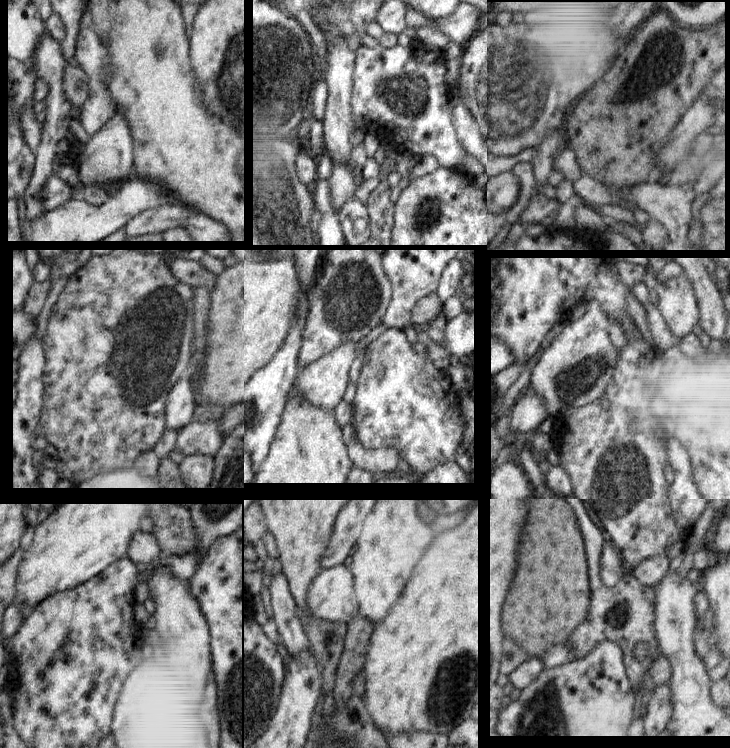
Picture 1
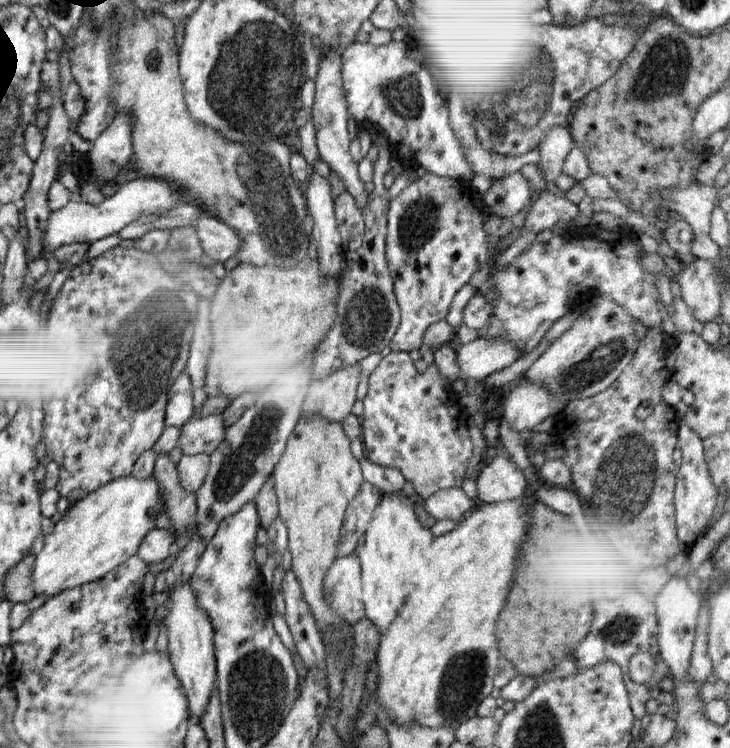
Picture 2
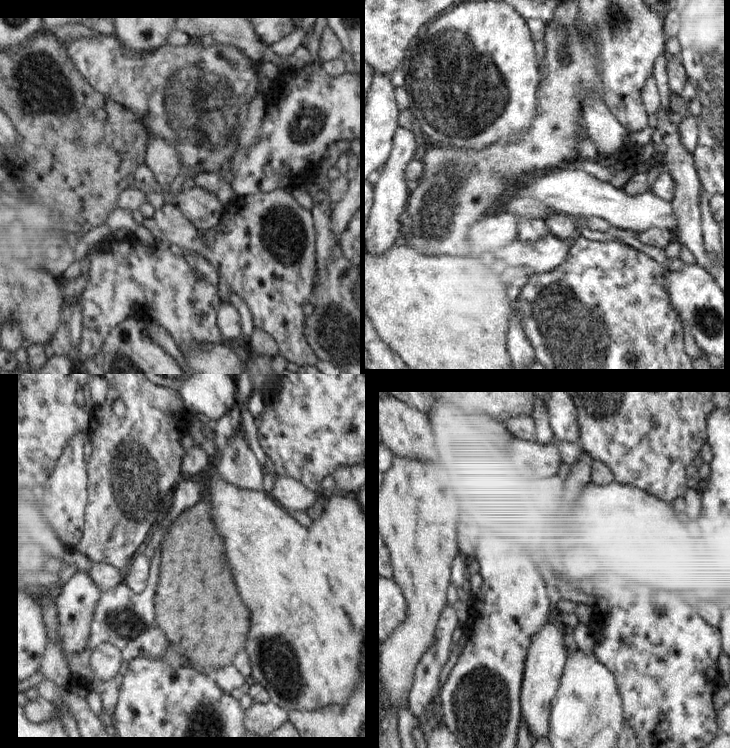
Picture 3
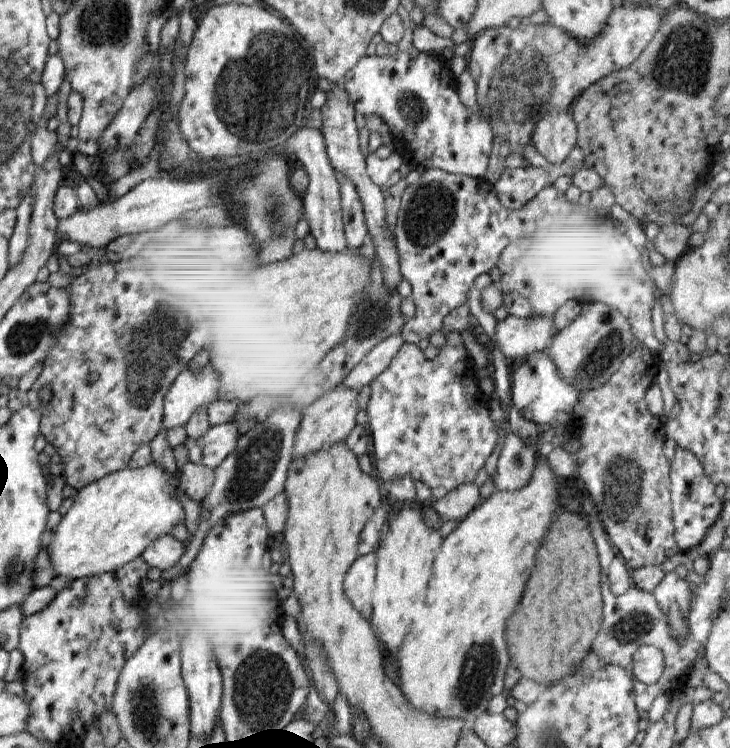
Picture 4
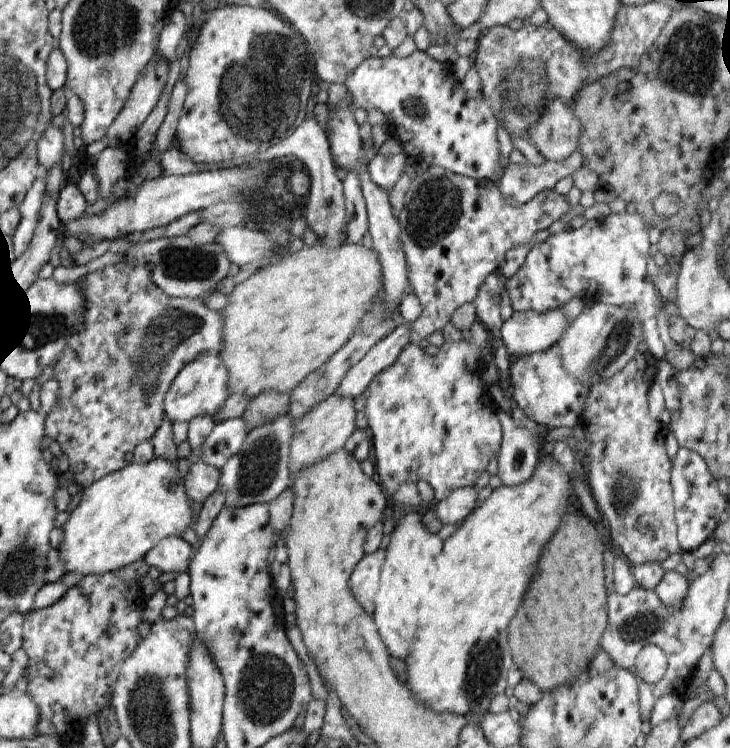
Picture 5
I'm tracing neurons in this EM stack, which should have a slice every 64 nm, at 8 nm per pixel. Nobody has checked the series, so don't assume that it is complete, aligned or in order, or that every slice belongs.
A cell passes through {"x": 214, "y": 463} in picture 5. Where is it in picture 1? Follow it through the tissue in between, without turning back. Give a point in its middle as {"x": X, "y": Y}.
{"x": 197, "y": 438}

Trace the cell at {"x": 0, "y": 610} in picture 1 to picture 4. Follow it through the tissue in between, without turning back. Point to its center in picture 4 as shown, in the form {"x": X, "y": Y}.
{"x": 6, "y": 635}

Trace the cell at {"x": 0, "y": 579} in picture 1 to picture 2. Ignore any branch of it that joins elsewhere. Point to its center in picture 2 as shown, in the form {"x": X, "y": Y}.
{"x": 19, "y": 581}

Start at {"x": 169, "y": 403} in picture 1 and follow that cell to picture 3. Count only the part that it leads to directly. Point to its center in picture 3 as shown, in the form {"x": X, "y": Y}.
{"x": 562, "y": 412}

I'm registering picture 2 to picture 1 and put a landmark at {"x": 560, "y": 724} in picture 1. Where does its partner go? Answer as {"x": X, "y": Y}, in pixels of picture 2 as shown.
{"x": 554, "y": 739}

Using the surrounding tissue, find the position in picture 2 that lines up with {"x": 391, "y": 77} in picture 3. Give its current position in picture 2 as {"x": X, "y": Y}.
{"x": 322, "y": 69}

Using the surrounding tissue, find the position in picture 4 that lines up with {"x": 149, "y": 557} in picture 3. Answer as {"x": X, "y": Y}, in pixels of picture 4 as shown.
{"x": 604, "y": 561}

